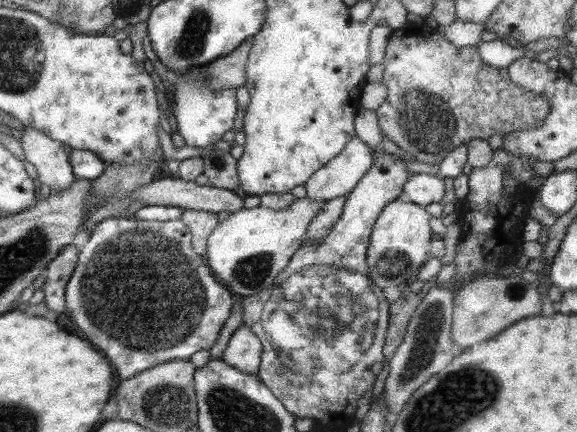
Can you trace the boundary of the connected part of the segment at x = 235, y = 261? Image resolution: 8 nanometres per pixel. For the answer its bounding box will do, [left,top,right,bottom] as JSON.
[205,196,324,297]

